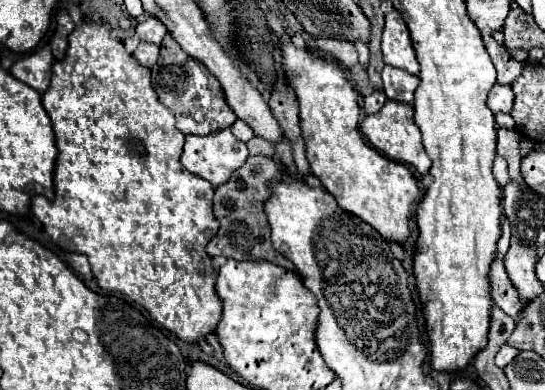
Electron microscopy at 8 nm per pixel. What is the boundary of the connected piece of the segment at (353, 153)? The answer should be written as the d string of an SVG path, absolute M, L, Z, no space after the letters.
M281 41L281 51L283 51L283 73L287 75L287 81L291 83L291 87L297 93L297 101L299 101L299 119L301 119L301 131L303 131L303 141L305 141L305 151L307 151L307 159L311 165L313 175L327 187L329 193L335 195L339 207L343 207L345 211L357 215L359 219L363 219L365 223L369 223L377 233L381 233L385 239L395 241L399 245L403 245L409 235L409 217L411 217L411 209L419 199L419 185L415 175L411 173L411 169L399 161L387 159L383 153L379 153L377 149L369 147L361 133L359 133L359 105L357 105L357 93L353 89L353 85L347 81L345 73L341 67L337 67L331 61L325 61L321 57L311 55L307 49L297 49L291 41Z

